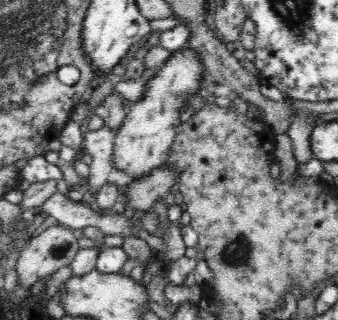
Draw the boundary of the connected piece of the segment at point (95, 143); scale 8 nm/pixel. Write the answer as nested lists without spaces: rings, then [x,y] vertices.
[[[103,127],[97,131],[88,131],[84,136],[84,144],[87,152],[93,156],[93,163],[89,165],[88,191],[92,196],[101,190],[108,182],[107,177],[114,168],[112,163],[114,140],[117,131]]]

